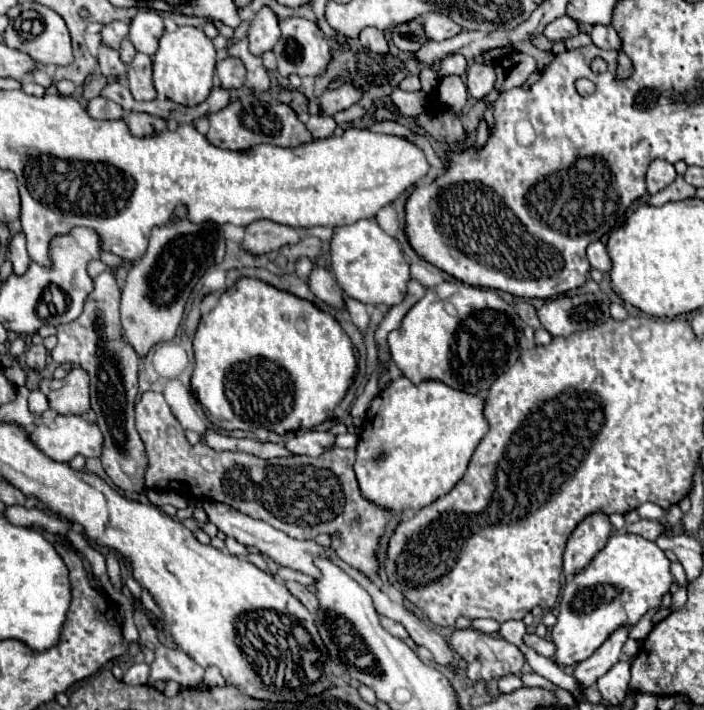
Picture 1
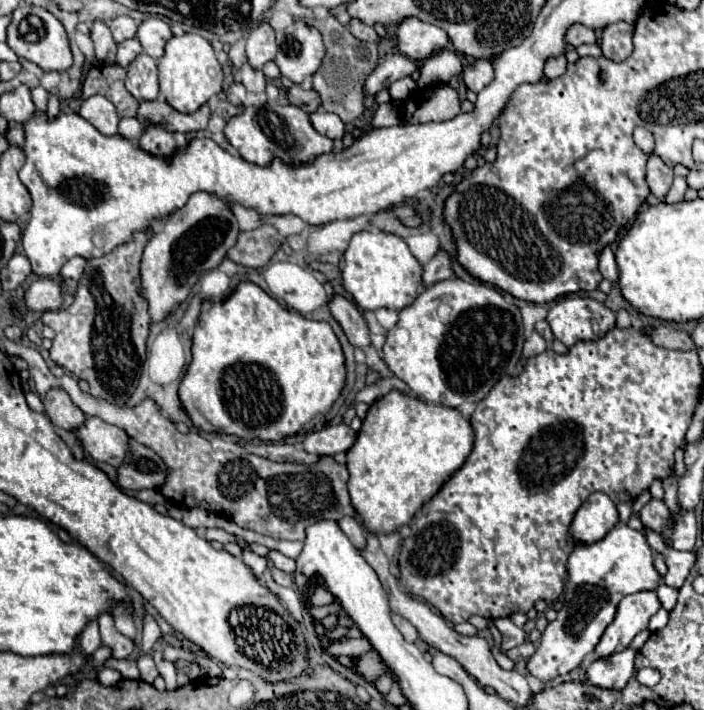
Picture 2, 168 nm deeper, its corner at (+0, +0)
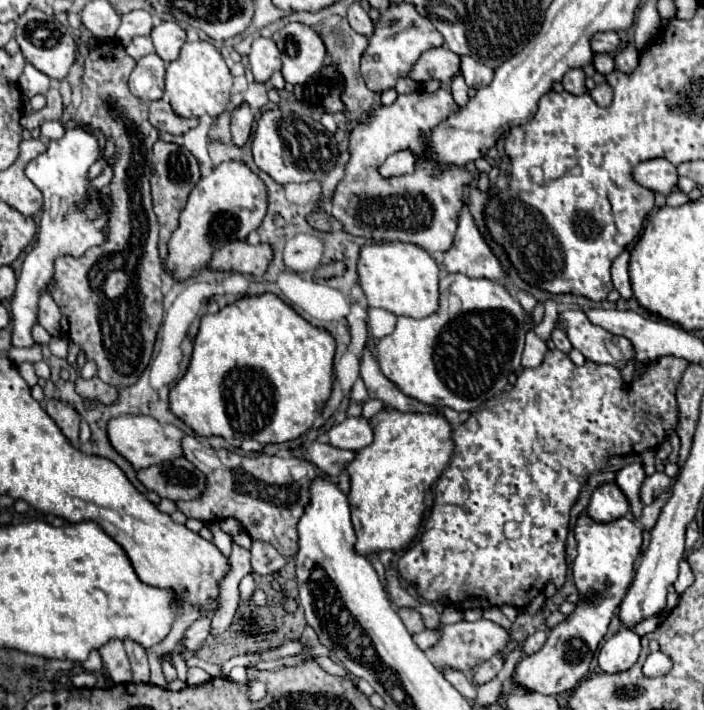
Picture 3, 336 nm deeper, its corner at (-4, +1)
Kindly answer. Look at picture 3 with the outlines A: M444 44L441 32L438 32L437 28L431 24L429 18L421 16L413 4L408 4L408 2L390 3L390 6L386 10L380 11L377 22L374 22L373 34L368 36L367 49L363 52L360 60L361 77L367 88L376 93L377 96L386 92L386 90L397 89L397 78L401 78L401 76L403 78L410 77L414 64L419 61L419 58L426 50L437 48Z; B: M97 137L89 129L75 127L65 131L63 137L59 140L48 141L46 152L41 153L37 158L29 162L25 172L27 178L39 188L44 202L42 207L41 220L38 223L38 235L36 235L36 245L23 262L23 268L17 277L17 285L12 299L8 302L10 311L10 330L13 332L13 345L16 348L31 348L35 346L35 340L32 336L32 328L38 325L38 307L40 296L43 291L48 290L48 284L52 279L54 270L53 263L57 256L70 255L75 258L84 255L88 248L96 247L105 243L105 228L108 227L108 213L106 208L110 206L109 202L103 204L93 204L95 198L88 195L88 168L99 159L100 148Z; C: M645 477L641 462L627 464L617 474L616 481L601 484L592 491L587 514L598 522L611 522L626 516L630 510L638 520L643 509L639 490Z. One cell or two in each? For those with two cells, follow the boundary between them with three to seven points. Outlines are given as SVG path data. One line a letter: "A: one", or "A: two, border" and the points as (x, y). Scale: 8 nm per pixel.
A: one
B: one
C: two, border (616, 481), (630, 505), (630, 510)

